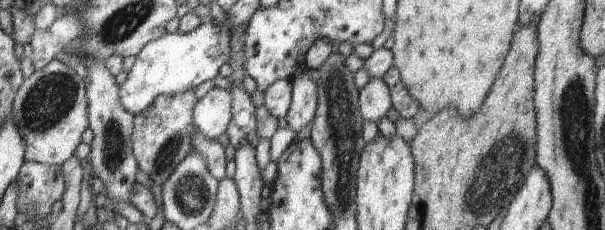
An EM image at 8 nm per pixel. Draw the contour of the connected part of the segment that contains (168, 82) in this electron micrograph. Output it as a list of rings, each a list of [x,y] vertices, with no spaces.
[[[211,17],[204,19],[202,25],[199,25],[195,31],[191,31],[187,34],[181,34],[180,32],[165,33],[163,37],[147,43],[137,56],[135,57],[135,65],[129,71],[127,80],[120,86],[121,105],[133,116],[140,115],[151,105],[151,103],[159,97],[159,95],[181,95],[181,93],[187,93],[189,89],[197,88],[207,80],[213,80],[217,77],[221,65],[225,63],[229,64],[231,59],[231,45],[229,45],[229,37],[231,37],[231,29],[229,29],[229,23],[225,20],[225,23],[221,25],[221,29],[213,23]]]

